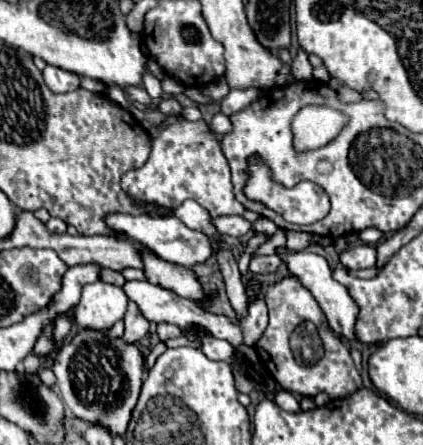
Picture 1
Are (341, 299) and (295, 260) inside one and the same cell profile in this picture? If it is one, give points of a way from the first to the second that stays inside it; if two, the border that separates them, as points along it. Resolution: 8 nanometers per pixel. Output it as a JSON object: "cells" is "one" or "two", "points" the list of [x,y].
{"cells":"one","points":[[318,274]]}

